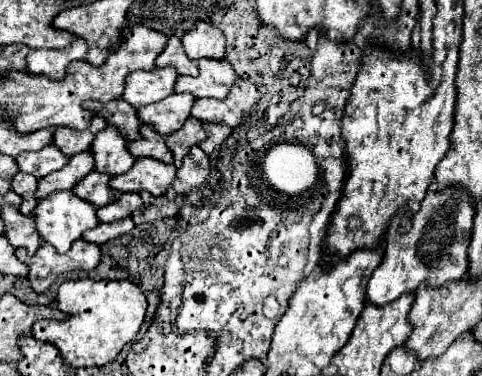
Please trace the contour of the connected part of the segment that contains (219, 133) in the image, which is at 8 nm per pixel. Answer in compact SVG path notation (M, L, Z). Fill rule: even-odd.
M204 122L202 124L204 132L206 132L206 140L202 140L200 148L206 152L206 154L212 154L218 146L222 146L222 142L230 136L232 128L226 126L226 124L218 124L218 122Z

